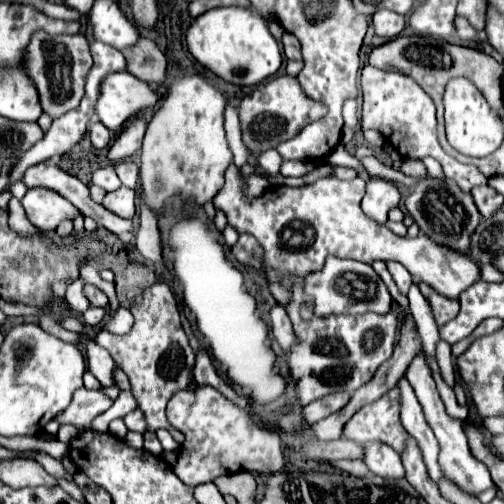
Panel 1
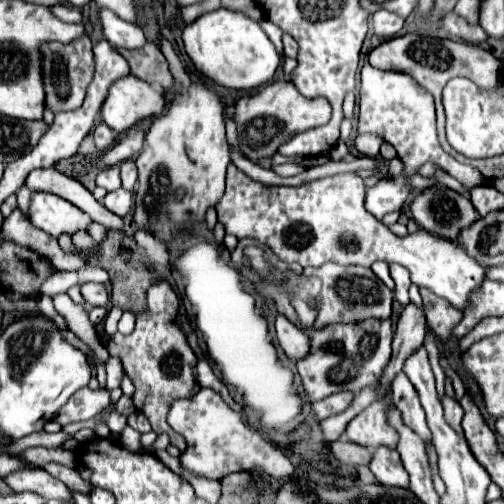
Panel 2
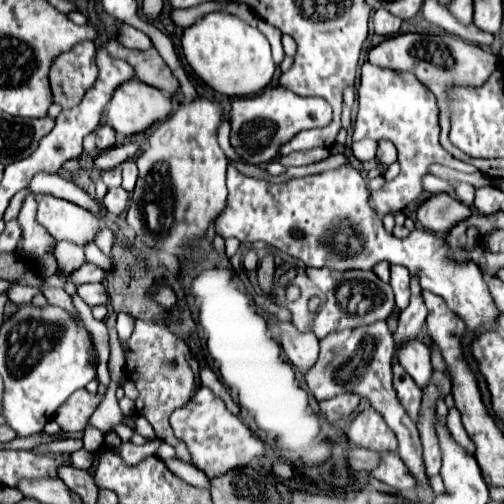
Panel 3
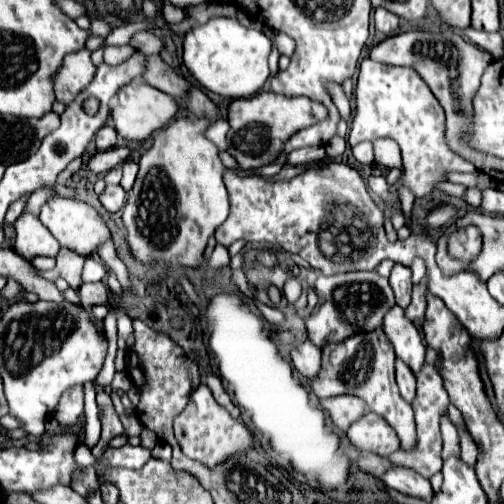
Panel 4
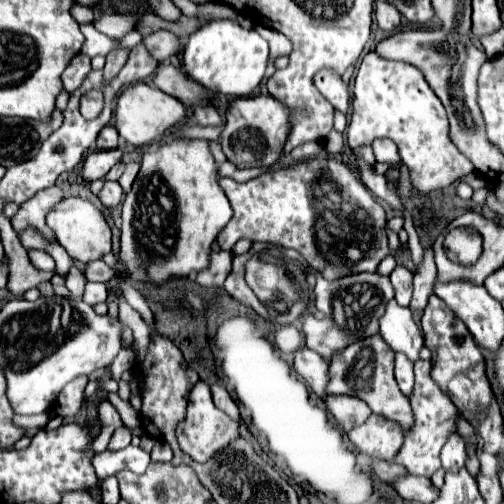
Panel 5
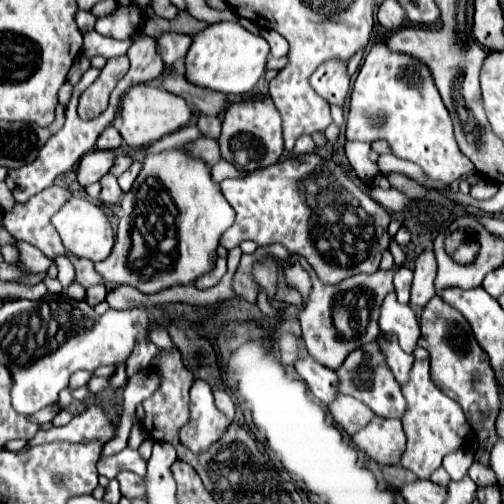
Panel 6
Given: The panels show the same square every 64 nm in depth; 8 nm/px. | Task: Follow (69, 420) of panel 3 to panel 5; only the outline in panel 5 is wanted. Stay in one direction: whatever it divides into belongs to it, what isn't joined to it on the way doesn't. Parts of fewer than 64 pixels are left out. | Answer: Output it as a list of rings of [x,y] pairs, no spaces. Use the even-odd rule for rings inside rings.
[[[88,378],[72,380],[72,384],[68,384],[60,392],[60,396],[58,396],[58,410],[56,410],[58,416],[62,416],[64,420],[68,420],[68,418],[74,418],[80,412],[82,404],[84,404],[86,382],[88,382]]]

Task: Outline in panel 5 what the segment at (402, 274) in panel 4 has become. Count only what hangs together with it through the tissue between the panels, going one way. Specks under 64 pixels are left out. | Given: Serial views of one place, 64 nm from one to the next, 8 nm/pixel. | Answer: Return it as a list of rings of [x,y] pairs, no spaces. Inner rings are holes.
[[[396,266],[394,272],[390,274],[390,280],[392,280],[392,286],[396,290],[396,302],[400,306],[408,306],[410,304],[410,298],[412,298],[412,272],[404,266]]]

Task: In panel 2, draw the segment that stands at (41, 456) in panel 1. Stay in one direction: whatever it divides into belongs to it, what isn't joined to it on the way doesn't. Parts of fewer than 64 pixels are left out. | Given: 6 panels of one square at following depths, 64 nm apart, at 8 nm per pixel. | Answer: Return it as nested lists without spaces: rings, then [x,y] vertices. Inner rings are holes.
[[[48,462],[48,464],[44,464],[44,470],[50,472],[54,478],[62,480],[68,488],[78,490],[78,492],[82,492],[82,494],[88,494],[88,484],[84,484],[84,480],[80,480],[78,470],[74,470],[74,468],[66,468],[66,466],[56,464],[56,462]]]

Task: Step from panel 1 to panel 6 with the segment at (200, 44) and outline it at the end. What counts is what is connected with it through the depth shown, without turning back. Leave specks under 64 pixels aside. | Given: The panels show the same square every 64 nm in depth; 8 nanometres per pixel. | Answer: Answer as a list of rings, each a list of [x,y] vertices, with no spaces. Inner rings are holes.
[[[216,22],[192,36],[192,46],[186,54],[186,78],[202,88],[244,96],[252,92],[264,74],[268,54],[270,46],[262,36],[248,32],[238,22]]]

